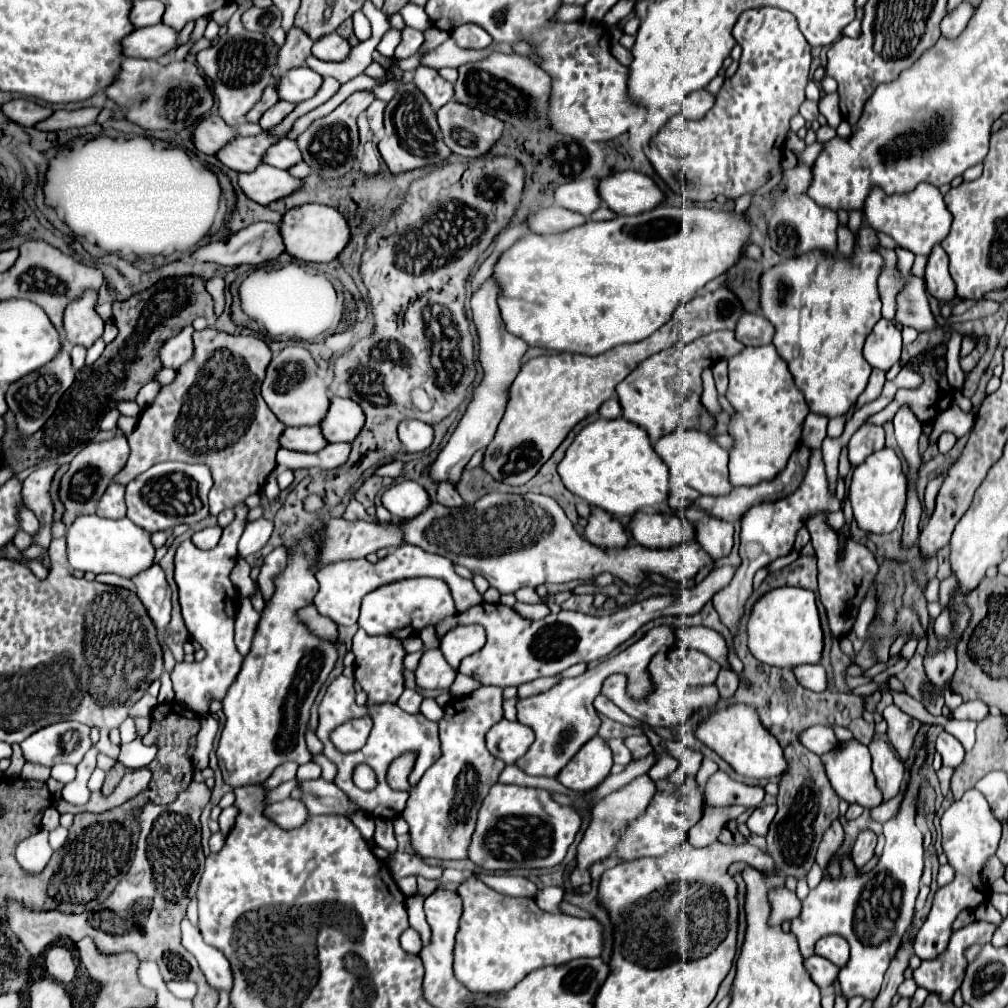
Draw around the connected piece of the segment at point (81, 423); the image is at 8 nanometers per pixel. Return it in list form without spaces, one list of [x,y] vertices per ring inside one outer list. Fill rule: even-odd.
[[[181,276],[181,278],[163,278],[153,284],[149,290],[135,294],[125,302],[113,304],[113,320],[119,328],[117,338],[105,346],[103,354],[93,366],[83,366],[75,374],[73,386],[63,394],[55,414],[47,420],[47,424],[33,436],[22,437],[16,429],[14,414],[9,410],[3,416],[5,433],[2,437],[2,467],[9,467],[16,475],[25,468],[31,468],[47,458],[59,458],[69,454],[71,450],[85,446],[99,432],[101,418],[115,408],[119,402],[135,400],[139,390],[155,378],[155,374],[163,368],[159,350],[163,344],[179,334],[185,326],[189,326],[195,316],[211,318],[213,314],[213,298],[205,290],[201,278]],[[69,398],[83,398],[69,400]]]

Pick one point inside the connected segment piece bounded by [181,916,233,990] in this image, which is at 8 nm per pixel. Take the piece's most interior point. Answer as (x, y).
(215, 967)

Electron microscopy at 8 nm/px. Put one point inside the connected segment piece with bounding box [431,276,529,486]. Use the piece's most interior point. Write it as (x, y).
(500, 352)

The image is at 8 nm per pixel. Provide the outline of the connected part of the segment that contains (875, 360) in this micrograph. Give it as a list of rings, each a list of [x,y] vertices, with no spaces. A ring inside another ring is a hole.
[[[881,318],[875,324],[873,332],[865,340],[863,356],[873,368],[879,368],[879,370],[887,372],[893,364],[899,362],[899,356],[901,356],[901,330],[893,322]]]

